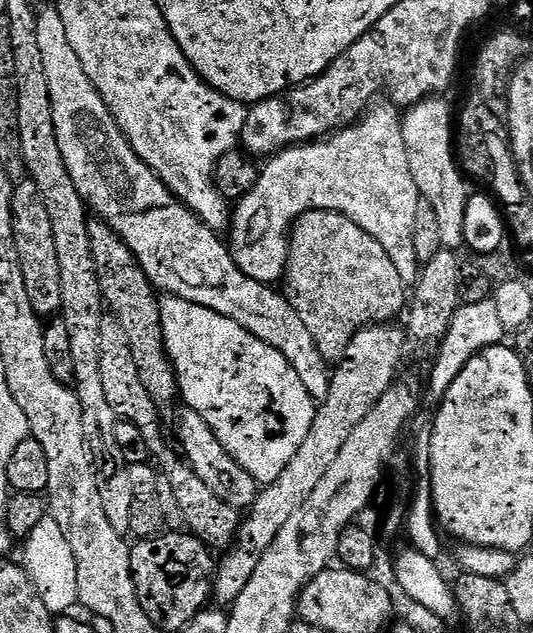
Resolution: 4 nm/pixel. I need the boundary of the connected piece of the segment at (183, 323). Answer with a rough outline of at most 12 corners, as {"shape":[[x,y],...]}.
{"shape":[[163,300],[187,406],[257,484],[290,465],[314,400],[238,321]]}

